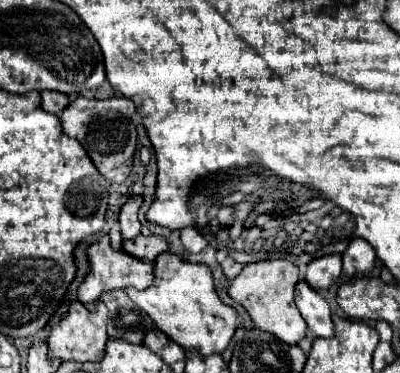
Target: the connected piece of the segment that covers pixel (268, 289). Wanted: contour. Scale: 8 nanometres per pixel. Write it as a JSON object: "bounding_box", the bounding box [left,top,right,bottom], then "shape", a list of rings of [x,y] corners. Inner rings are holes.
{"bounding_box":[227,259,307,345],"shape":[[[285,259],[263,260],[253,265],[245,265],[243,271],[231,281],[227,293],[233,301],[237,301],[247,309],[247,313],[251,315],[253,323],[259,329],[273,333],[277,339],[289,345],[295,345],[307,333],[305,319],[299,315],[293,301],[293,291],[297,281],[299,281],[299,271],[293,263]]]}

